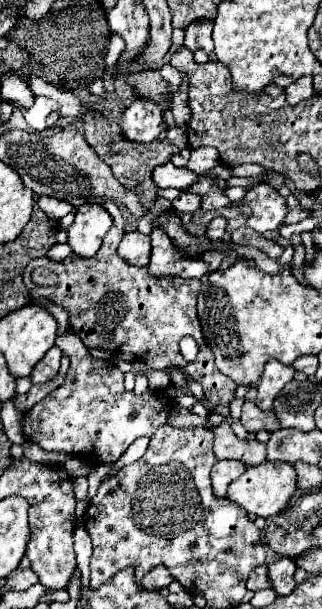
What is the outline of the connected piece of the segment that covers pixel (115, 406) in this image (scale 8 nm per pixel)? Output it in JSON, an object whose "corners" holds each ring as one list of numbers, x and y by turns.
{"corners":[[73,331,57,335,55,345,61,347,61,351,71,359,71,367,67,371,65,383,55,391,51,391,45,399,41,399,33,409,25,413,23,431,31,443,39,445,45,451,65,451,91,463,115,463,137,437,151,439,159,427,167,425,173,403,163,403,159,391,147,389,143,395,129,393,123,385,125,375,117,367,111,367,107,361,93,359,83,341]]}

